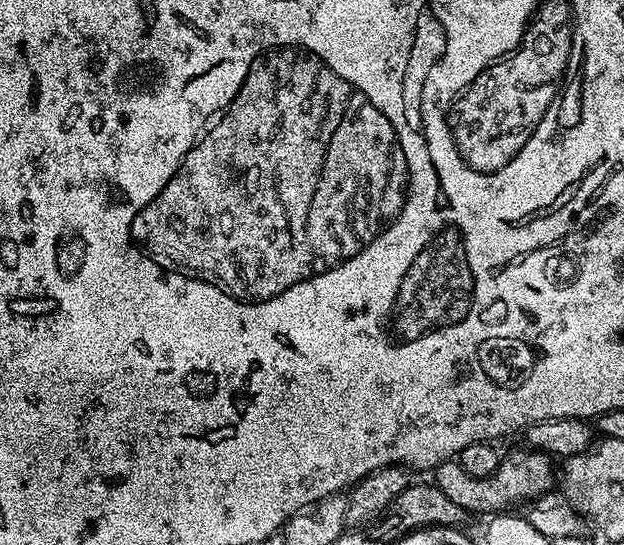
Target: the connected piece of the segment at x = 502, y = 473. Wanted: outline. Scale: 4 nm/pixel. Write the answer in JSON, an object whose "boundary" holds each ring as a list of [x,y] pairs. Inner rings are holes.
{"boundary":[[[521,446],[518,452],[505,452],[501,458],[501,464],[495,470],[495,474],[487,474],[487,478],[471,478],[467,470],[456,460],[445,460],[435,469],[435,483],[437,487],[455,502],[466,514],[473,512],[489,512],[488,514],[505,514],[516,504],[524,505],[526,502],[542,496],[545,492],[552,492],[555,488],[554,461],[548,452],[530,450]]]}

